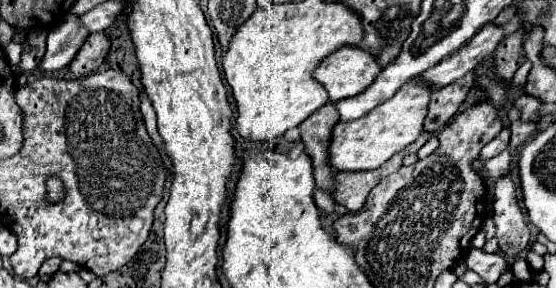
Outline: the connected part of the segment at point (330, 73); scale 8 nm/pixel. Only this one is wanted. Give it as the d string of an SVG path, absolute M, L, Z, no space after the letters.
M344 47L328 55L316 69L314 77L326 87L330 101L360 95L368 89L382 67L378 61L358 47Z

